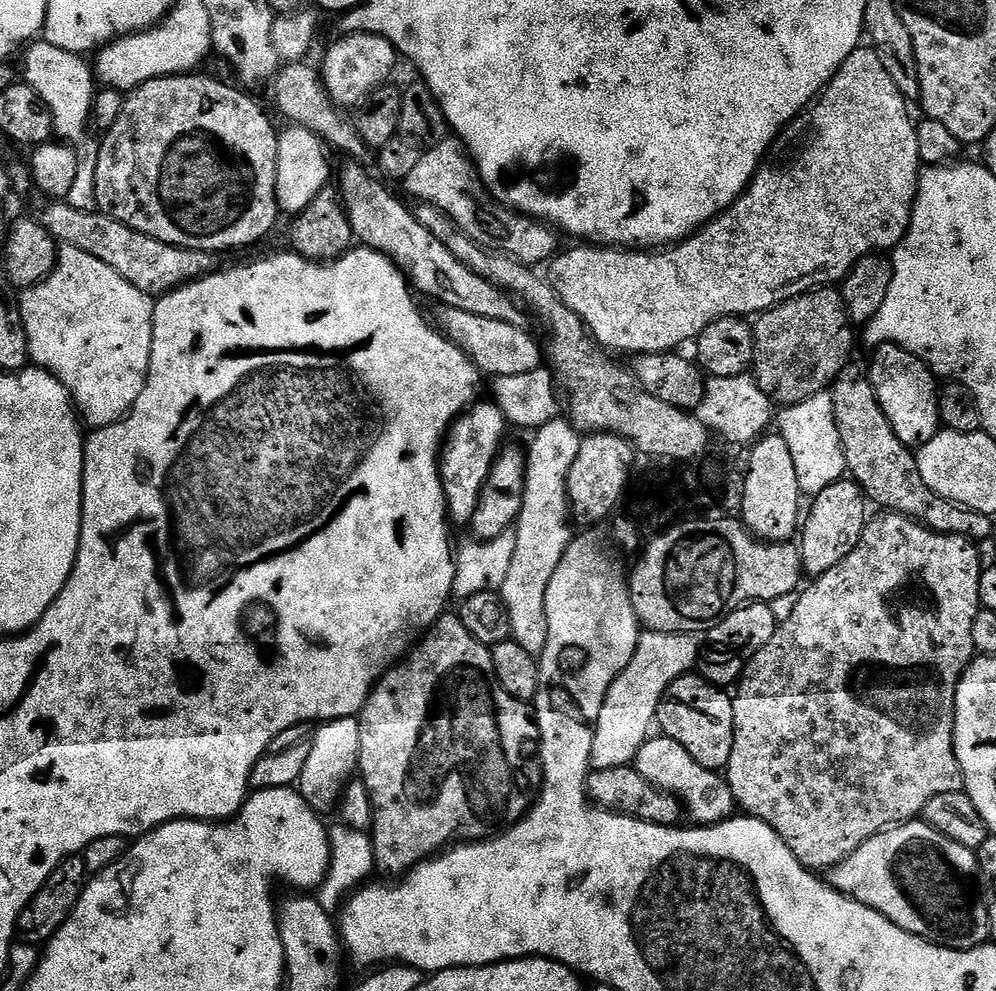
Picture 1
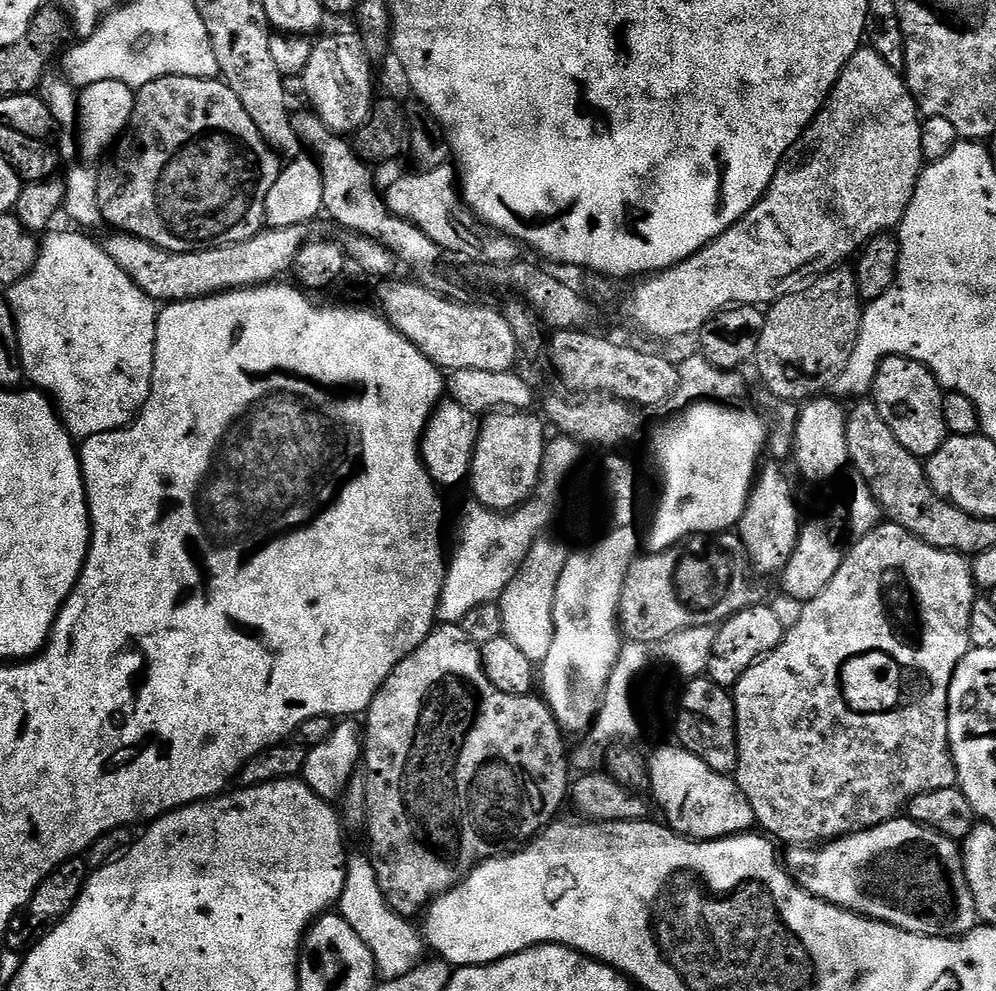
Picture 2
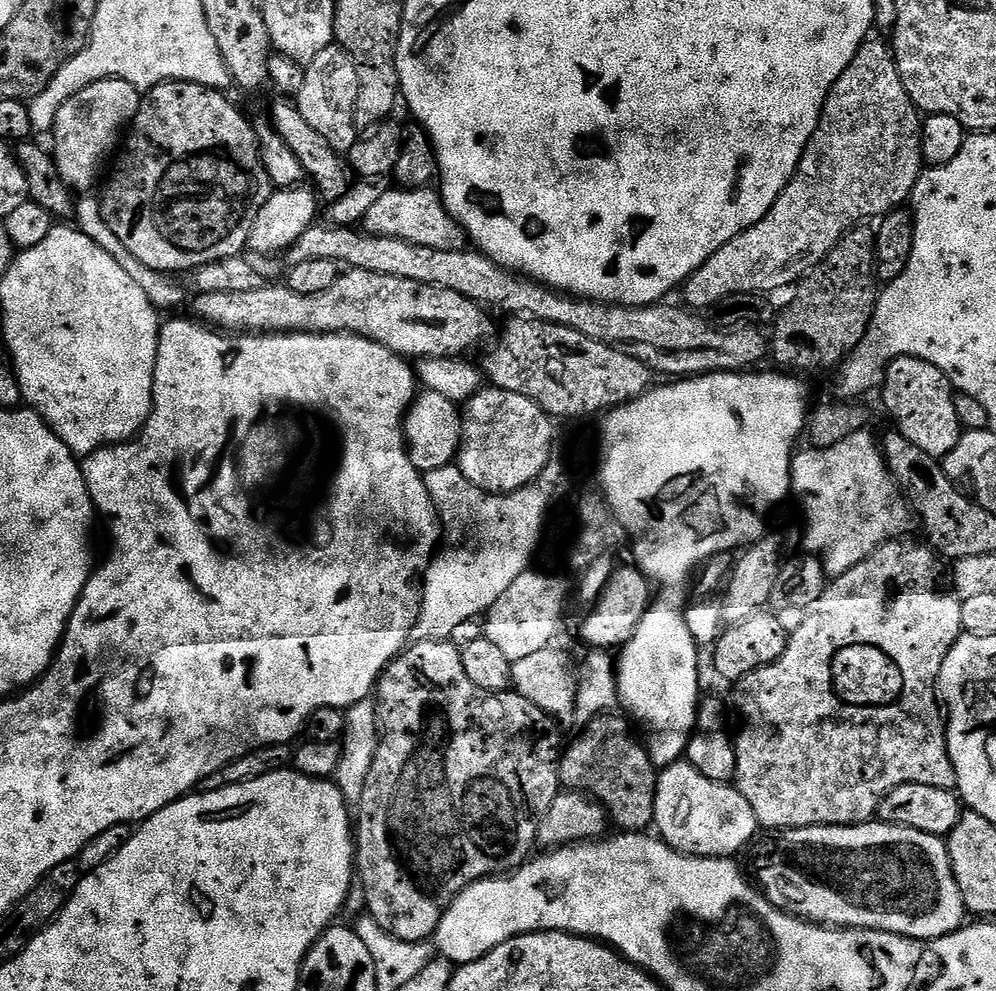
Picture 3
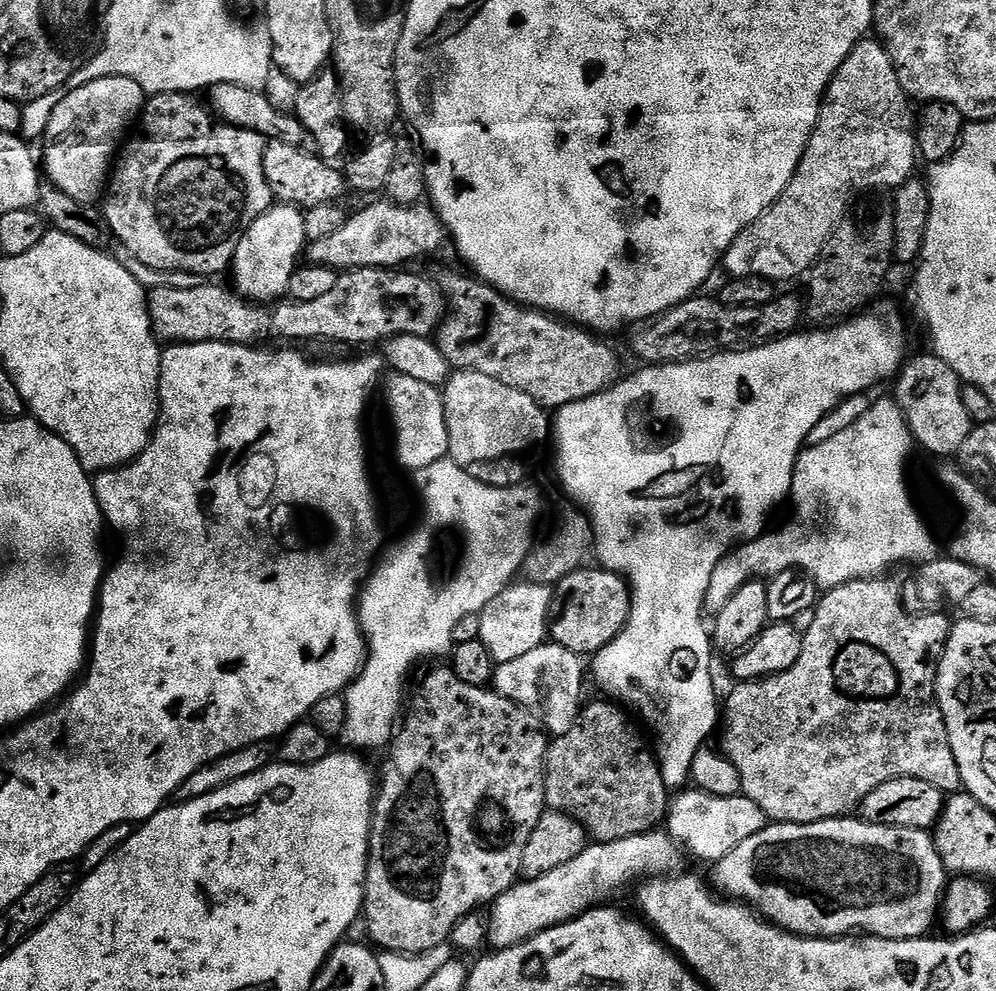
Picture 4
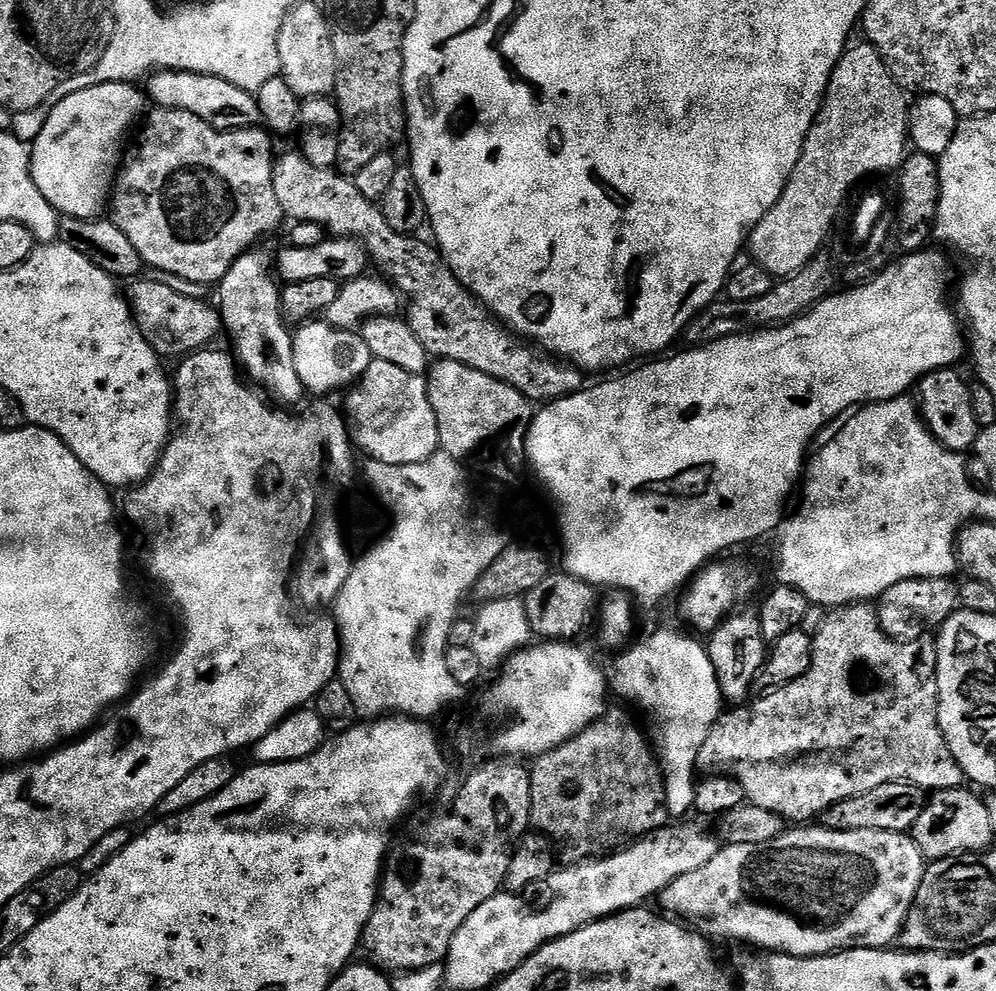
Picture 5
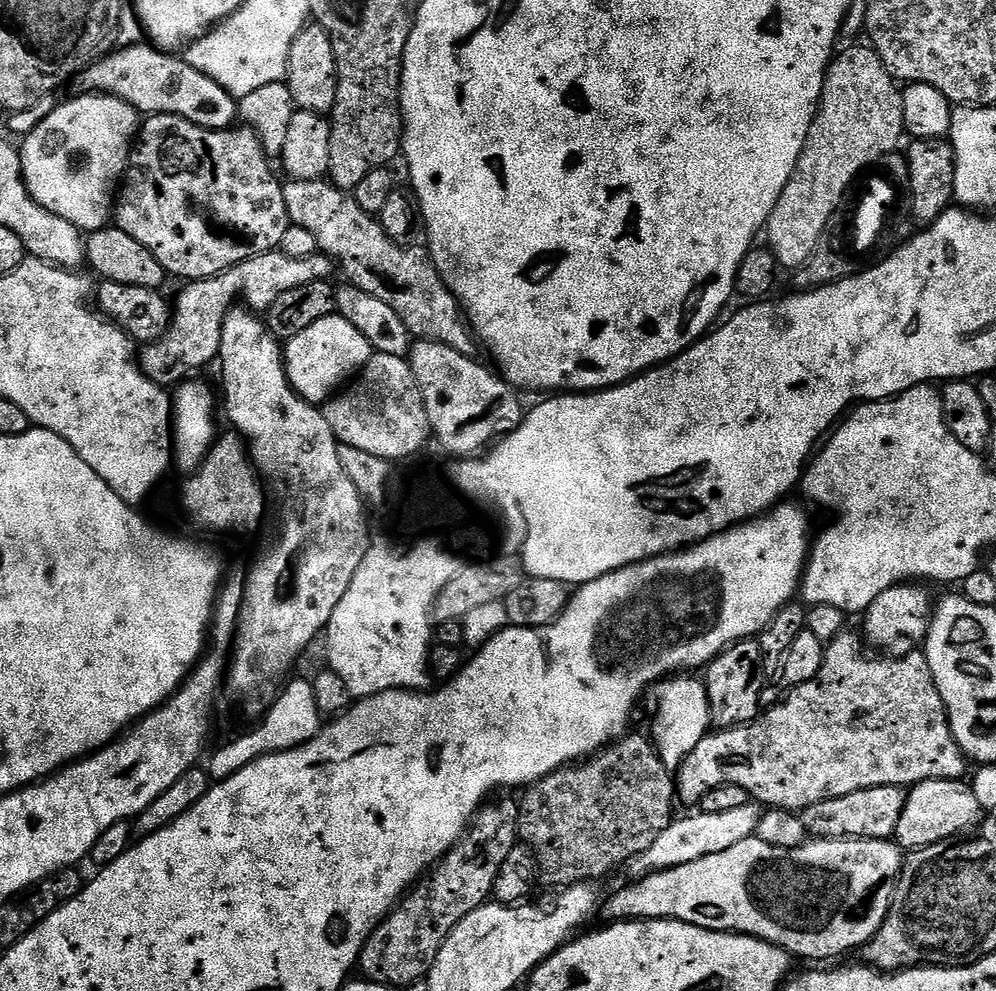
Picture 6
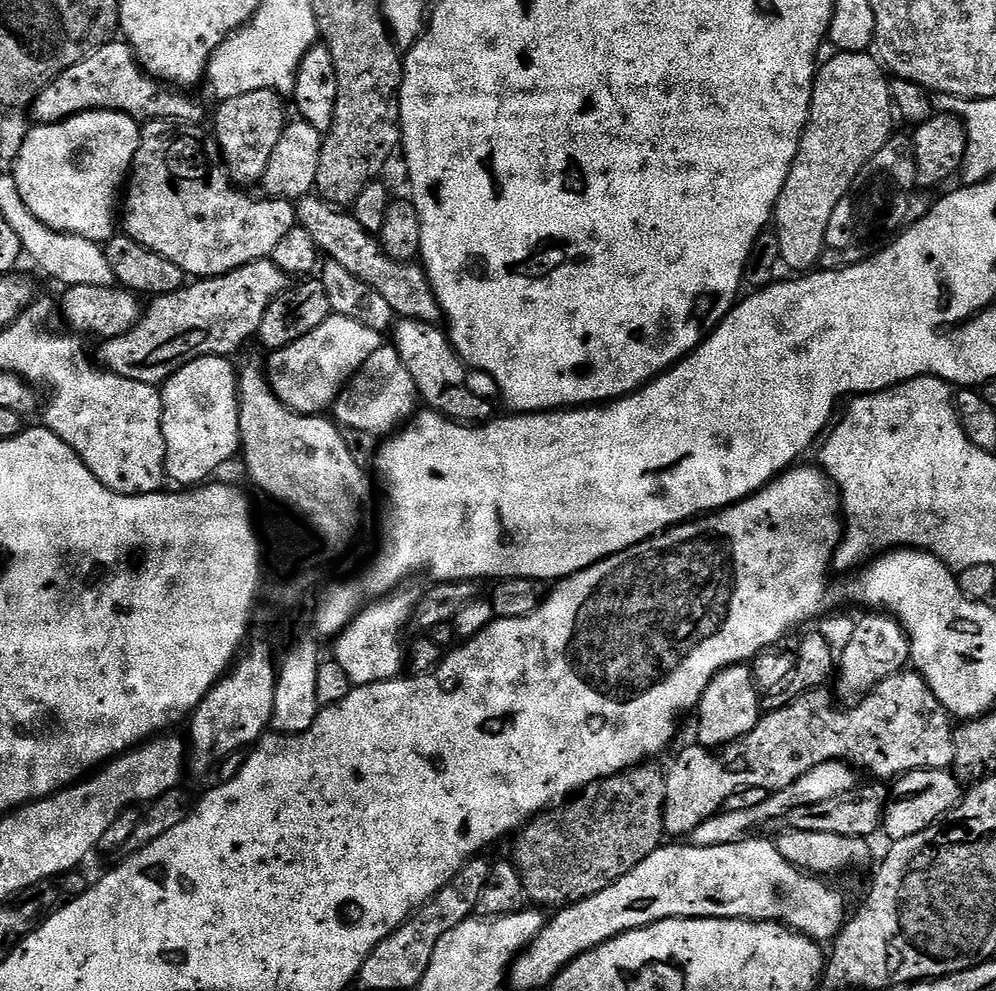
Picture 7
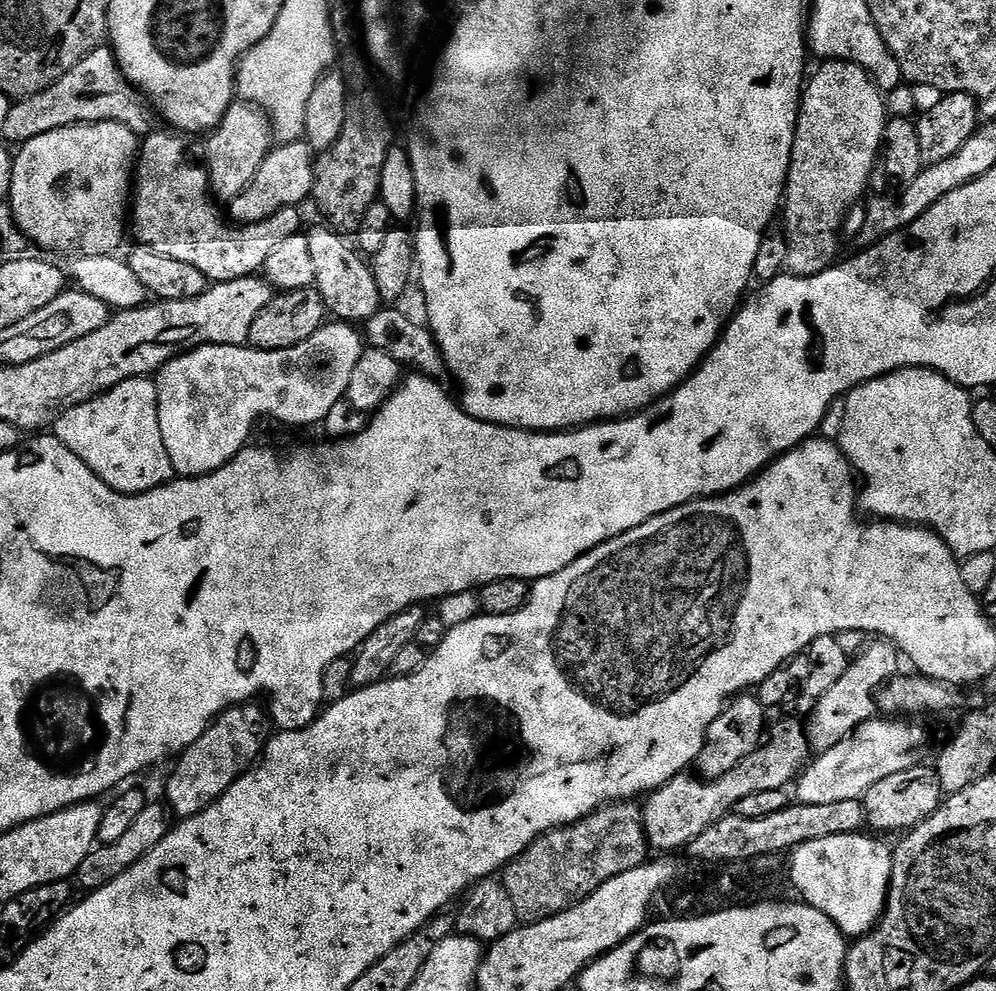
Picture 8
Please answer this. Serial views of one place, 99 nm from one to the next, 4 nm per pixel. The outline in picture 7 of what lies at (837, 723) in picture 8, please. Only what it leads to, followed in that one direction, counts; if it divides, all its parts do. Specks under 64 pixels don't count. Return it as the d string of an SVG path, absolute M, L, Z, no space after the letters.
M872 610L868 616L856 620L854 638L838 656L838 680L840 676L840 696L844 702L856 702L868 695L873 688L909 667L912 655L912 644L908 633L900 625L900 621L891 614L880 610Z

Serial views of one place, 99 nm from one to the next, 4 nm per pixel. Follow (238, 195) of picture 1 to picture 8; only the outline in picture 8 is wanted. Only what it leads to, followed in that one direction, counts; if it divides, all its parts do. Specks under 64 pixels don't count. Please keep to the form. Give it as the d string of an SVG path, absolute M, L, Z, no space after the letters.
M157 130L143 137L138 148L138 159L134 169L134 200L130 208L130 224L136 227L136 236L143 247L152 249L160 256L186 262L197 270L202 270L210 282L221 284L238 278L246 278L263 273L270 254L278 250L290 238L301 235L299 207L278 210L269 220L257 224L233 226L224 224L224 216L219 212L217 201L210 195L208 187L208 162L206 148L195 135L175 130Z

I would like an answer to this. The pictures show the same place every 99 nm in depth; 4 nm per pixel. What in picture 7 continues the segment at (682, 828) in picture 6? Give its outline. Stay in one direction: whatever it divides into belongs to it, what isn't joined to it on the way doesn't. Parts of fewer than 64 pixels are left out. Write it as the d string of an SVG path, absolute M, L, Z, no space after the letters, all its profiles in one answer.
M831 760L822 766L816 766L814 770L808 772L790 786L782 790L771 793L766 802L759 806L754 806L754 810L734 810L733 812L721 811L719 816L710 818L698 826L690 837L691 843L698 846L726 846L733 844L736 840L745 839L749 835L751 828L756 828L759 824L768 824L771 820L779 821L790 810L798 810L802 806L814 806L818 802L826 802L829 798L838 798L838 794L853 792L858 787L857 769L853 765L842 760Z

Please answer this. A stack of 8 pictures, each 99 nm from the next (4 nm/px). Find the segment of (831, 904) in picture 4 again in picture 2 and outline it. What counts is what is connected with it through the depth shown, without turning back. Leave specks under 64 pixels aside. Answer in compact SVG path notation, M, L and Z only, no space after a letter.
M893 818L819 846L792 846L787 852L786 872L794 884L847 912L881 920L916 936L959 938L978 926L957 841L913 820Z

